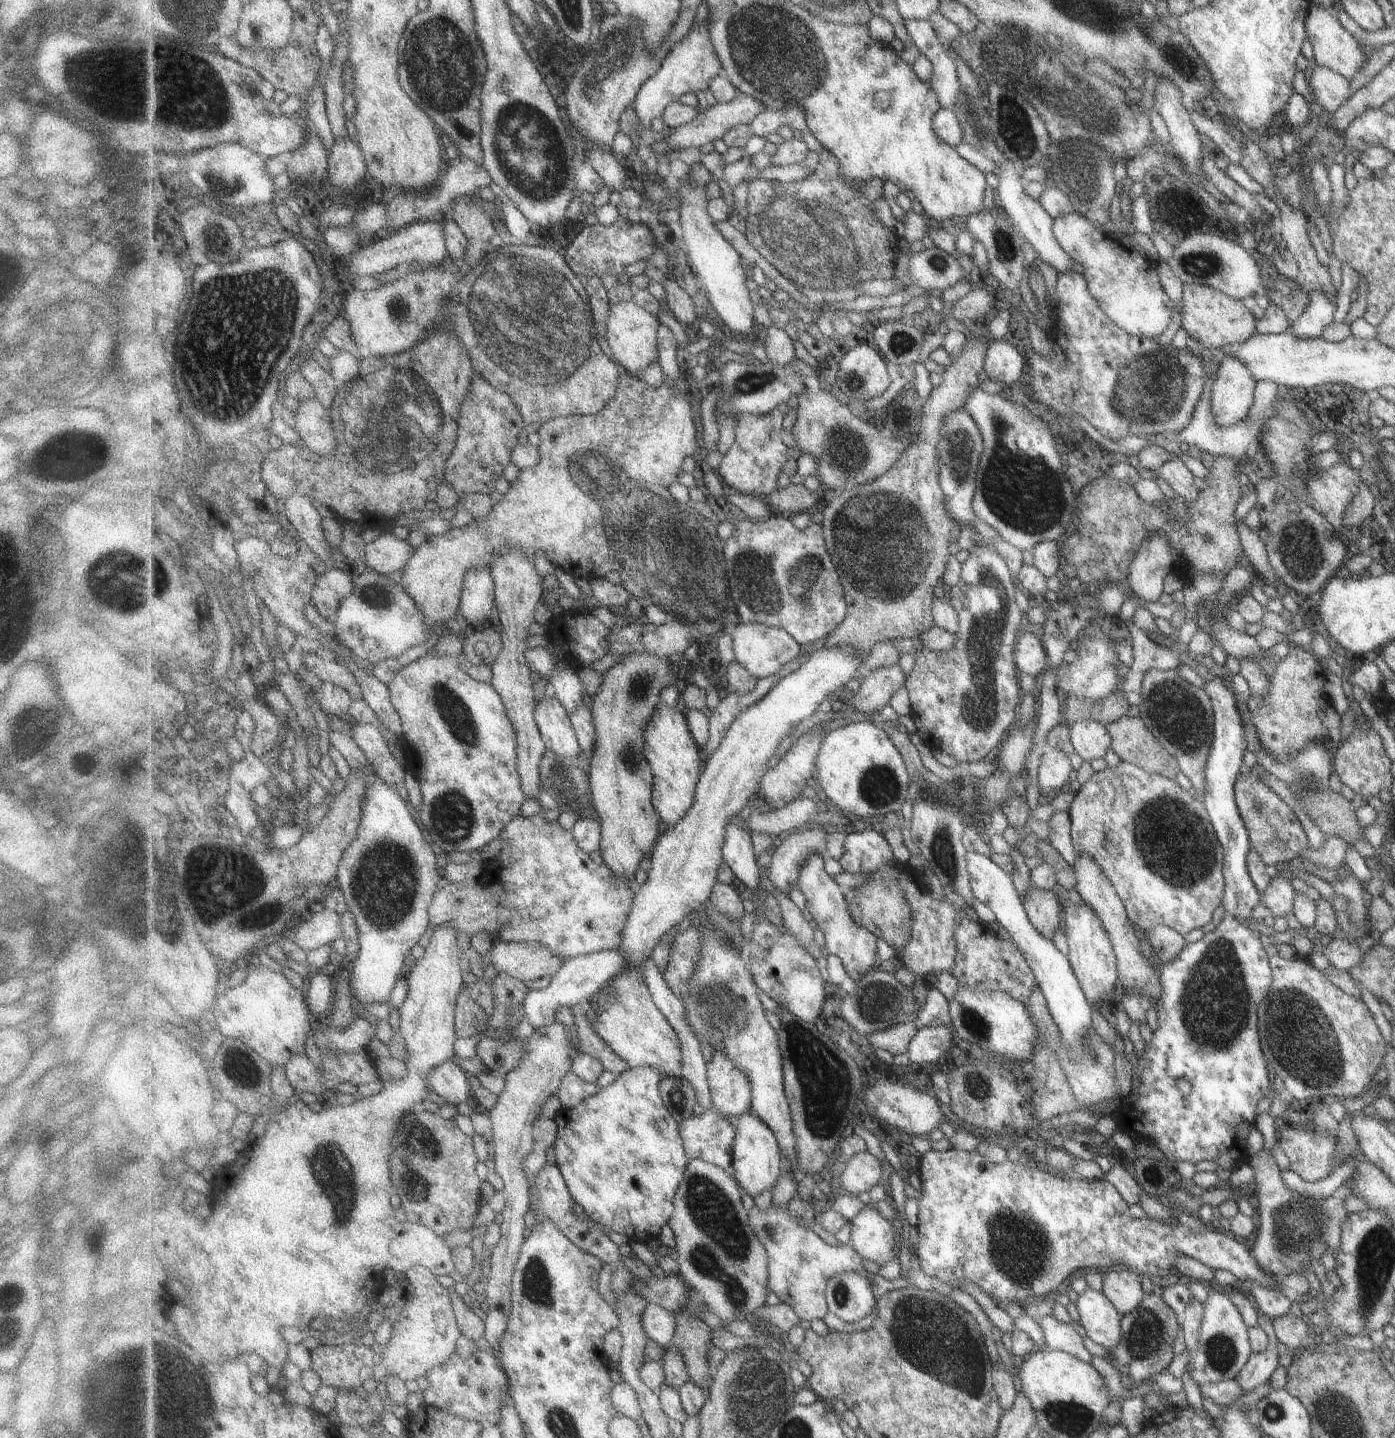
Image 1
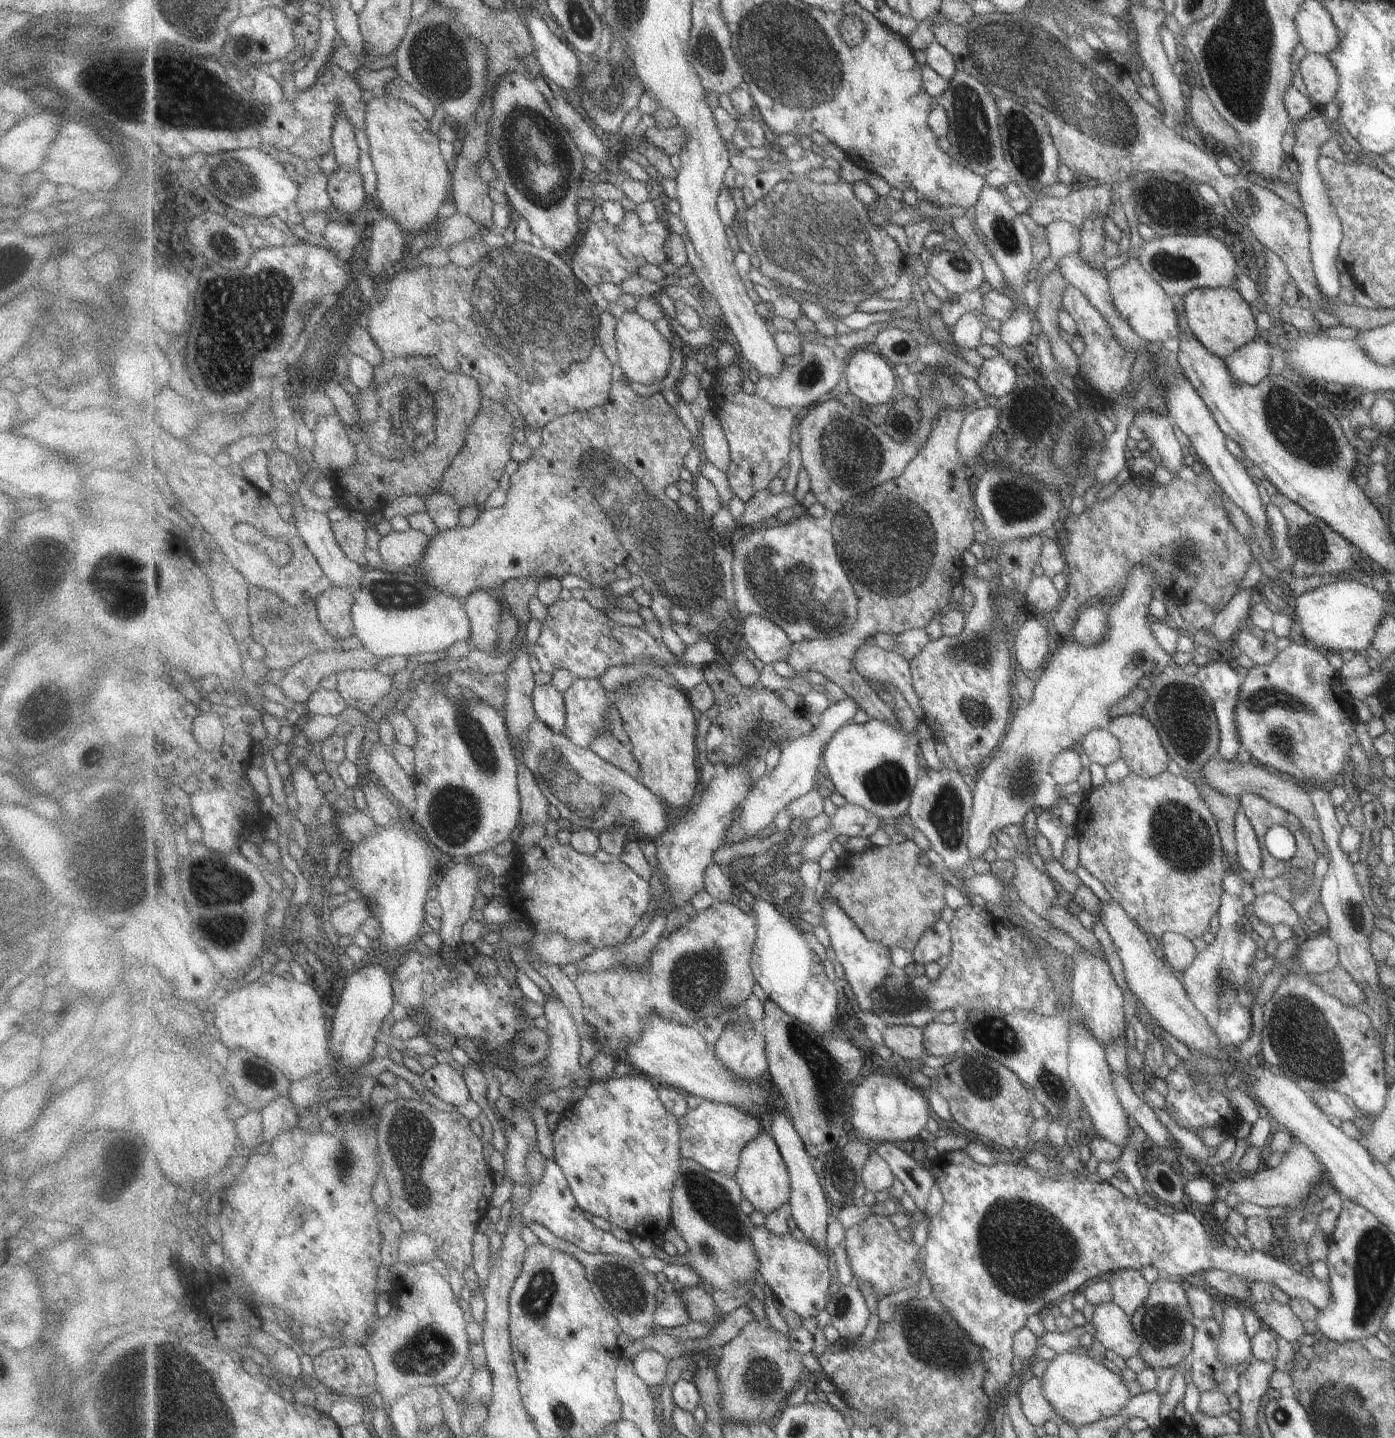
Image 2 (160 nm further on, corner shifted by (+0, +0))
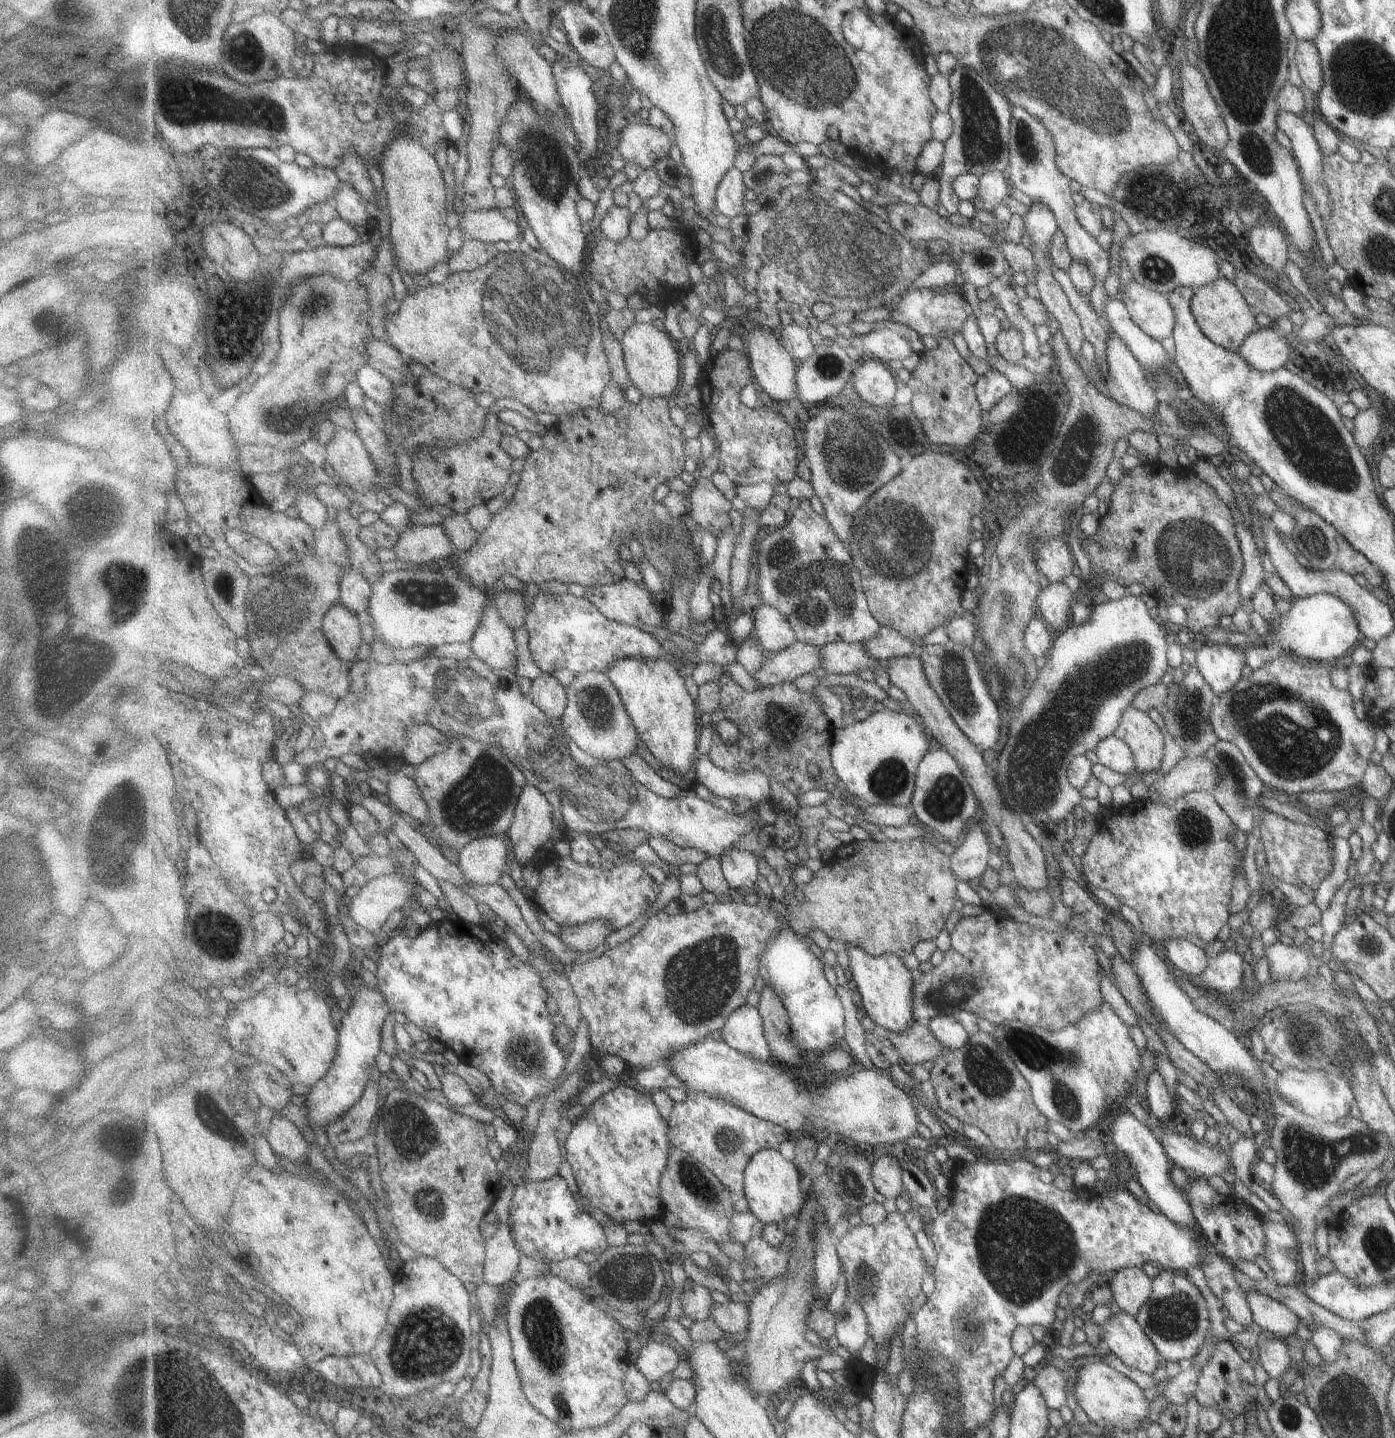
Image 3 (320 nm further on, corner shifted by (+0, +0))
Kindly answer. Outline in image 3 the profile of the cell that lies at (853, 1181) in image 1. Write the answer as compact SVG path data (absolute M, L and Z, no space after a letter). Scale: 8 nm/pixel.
M879 1151L872 1165L872 1180L876 1190L886 1199L903 1195L902 1164L900 1160Z

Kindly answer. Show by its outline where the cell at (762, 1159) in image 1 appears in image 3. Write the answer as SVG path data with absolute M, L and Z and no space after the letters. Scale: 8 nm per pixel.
M764 1149L754 1155L745 1170L744 1194L750 1212L763 1222L763 1225L781 1224L789 1218L796 1217L806 1207L808 1194L805 1191L803 1173L791 1161L785 1160L783 1154L775 1149Z

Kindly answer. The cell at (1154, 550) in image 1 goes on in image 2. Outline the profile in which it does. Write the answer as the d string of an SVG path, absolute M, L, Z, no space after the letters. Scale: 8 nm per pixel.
M1143 562L1133 564L1127 572L1127 579L1123 594L1113 605L1103 611L1105 622L1105 634L1103 640L1093 646L1081 646L1079 642L1066 639L1056 640L1055 654L1051 654L1051 662L1047 662L1047 668L1042 672L1036 682L1032 699L1027 703L1021 703L1014 714L1013 722L1003 738L1002 745L996 750L994 758L989 765L982 770L981 775L972 784L973 787L973 815L969 822L970 838L968 841L971 859L983 859L987 848L994 845L994 834L1001 828L1011 825L1024 825L1027 814L1031 810L1038 812L1051 808L1057 804L1057 790L1055 782L1050 778L1050 762L1063 750L1072 749L1079 740L1093 728L1106 729L1112 720L1110 707L1123 698L1129 690L1137 685L1139 678L1149 677L1160 673L1167 666L1167 654L1159 649L1155 638L1149 630L1150 619L1148 605L1151 592L1155 586L1155 572L1145 566Z

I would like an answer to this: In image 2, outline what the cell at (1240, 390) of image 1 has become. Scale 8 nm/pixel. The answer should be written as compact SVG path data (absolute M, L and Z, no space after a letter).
M1260 335L1223 358L1223 364L1237 384L1251 386L1267 375L1273 354L1272 344Z

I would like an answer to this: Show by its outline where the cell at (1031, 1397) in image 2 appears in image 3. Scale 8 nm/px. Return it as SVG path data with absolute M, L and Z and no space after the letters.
M1048 1364L1038 1372L1032 1381L1045 1398L1047 1409L1059 1409L1068 1403L1069 1393L1067 1392L1067 1376L1063 1371Z

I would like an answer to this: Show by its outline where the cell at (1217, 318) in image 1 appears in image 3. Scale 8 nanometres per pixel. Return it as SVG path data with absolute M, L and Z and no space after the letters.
M1219 276L1203 286L1194 290L1190 299L1190 314L1193 316L1199 331L1212 344L1230 352L1236 352L1244 339L1252 334L1253 325L1256 323L1249 306L1237 291L1237 288L1224 277Z

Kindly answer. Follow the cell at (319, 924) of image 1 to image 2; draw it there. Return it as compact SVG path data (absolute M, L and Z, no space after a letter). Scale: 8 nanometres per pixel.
M367 898L346 902L341 907L331 909L330 922L336 930L336 937L357 934L361 924L374 916L373 908Z

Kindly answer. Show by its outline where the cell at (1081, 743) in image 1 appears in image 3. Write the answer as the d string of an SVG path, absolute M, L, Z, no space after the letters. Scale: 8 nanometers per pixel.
M1115 736L1103 738L1092 751L1097 757L1097 763L1112 772L1124 775L1134 770L1131 752Z

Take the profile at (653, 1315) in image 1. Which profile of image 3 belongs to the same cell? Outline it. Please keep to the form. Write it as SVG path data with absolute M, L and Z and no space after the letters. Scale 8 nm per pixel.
M686 1279L679 1294L681 1315L693 1321L703 1321L711 1316L713 1310L713 1294L707 1288Z

